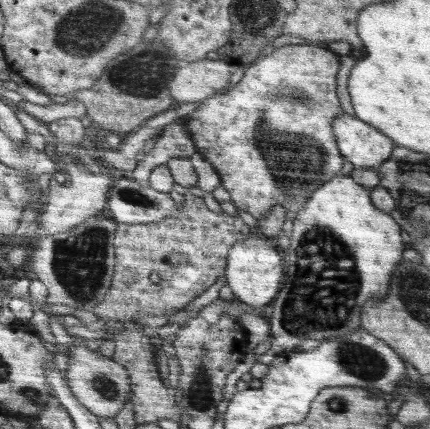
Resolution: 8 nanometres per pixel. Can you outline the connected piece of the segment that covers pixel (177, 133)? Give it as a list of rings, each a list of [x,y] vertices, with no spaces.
[[[179,118],[163,128],[156,145],[132,170],[131,174],[135,182],[147,186],[149,175],[156,166],[166,164],[172,158],[188,158],[196,153],[194,142],[186,131],[186,126],[185,118]]]

